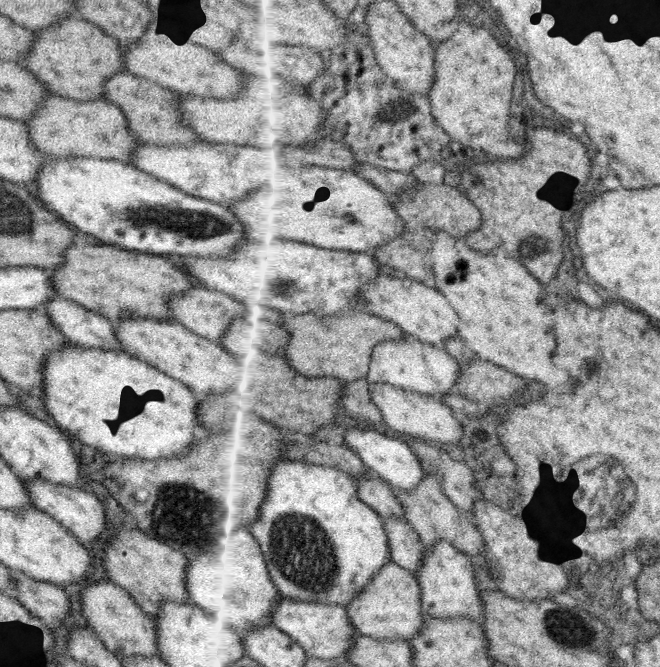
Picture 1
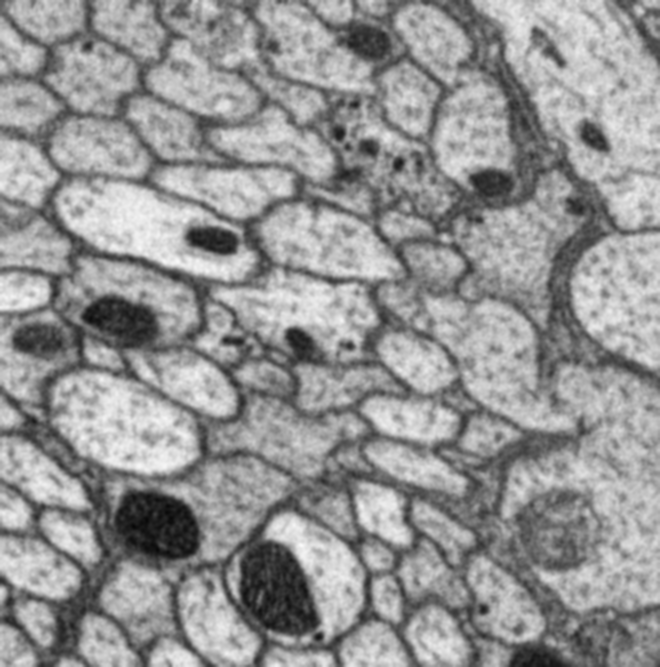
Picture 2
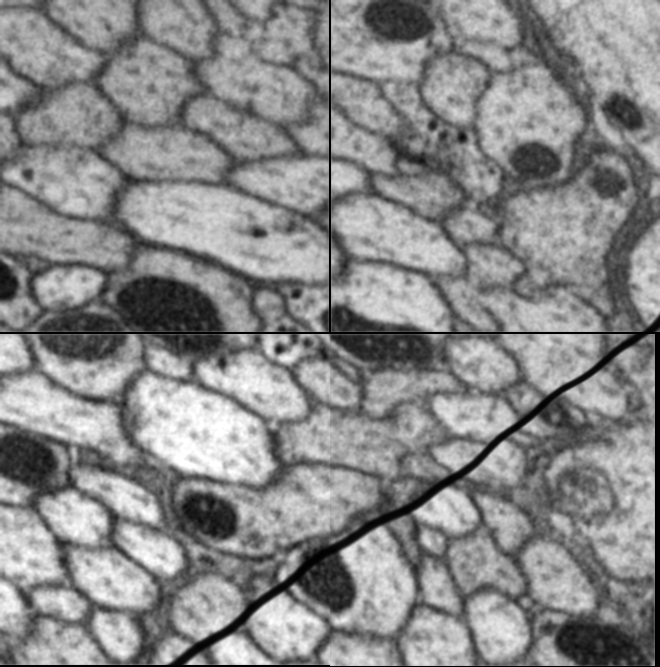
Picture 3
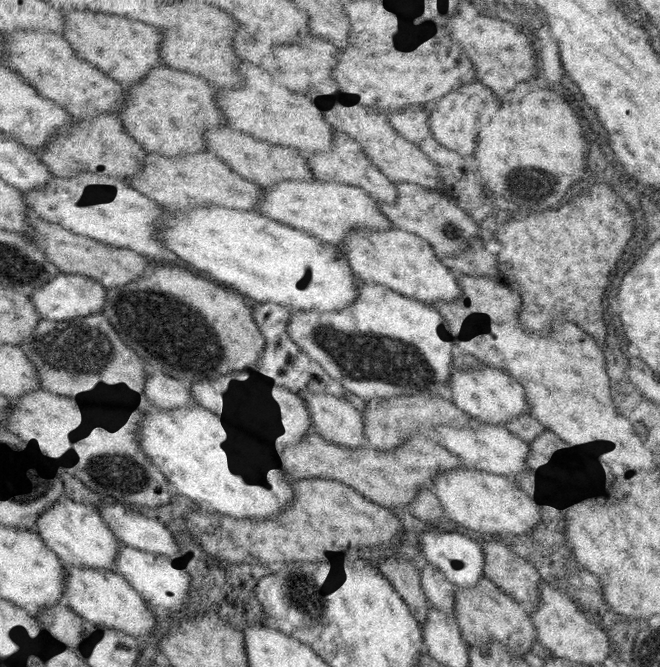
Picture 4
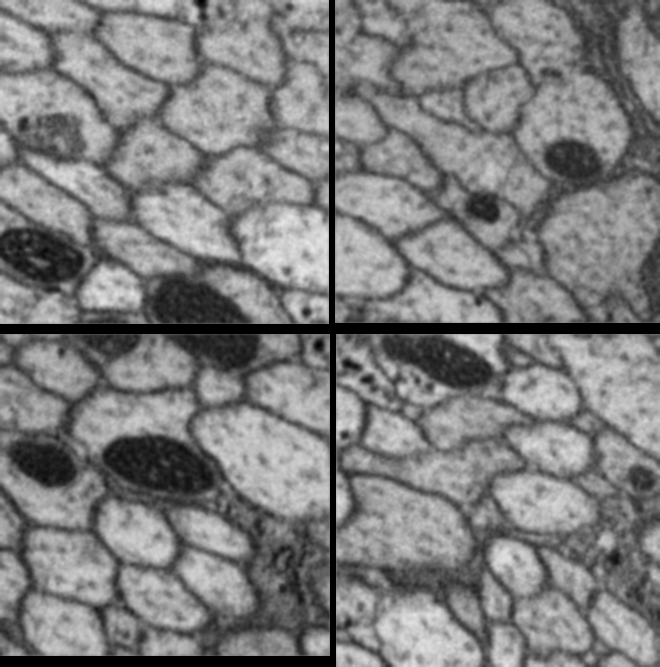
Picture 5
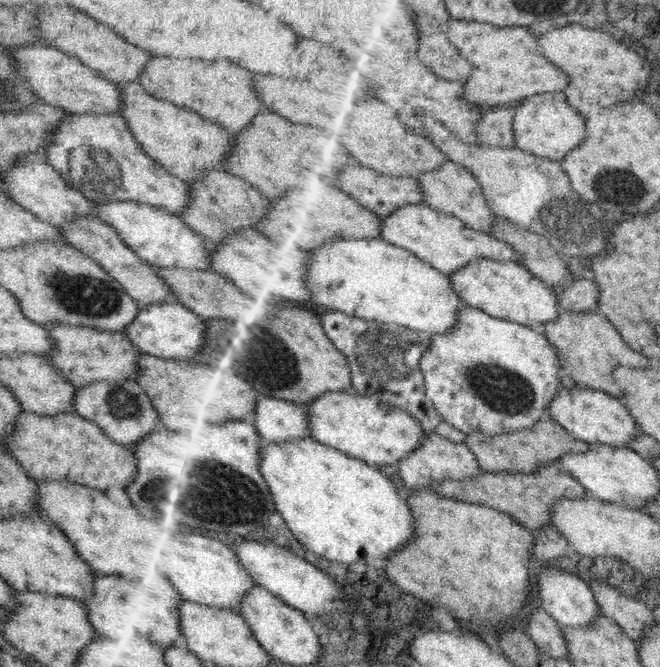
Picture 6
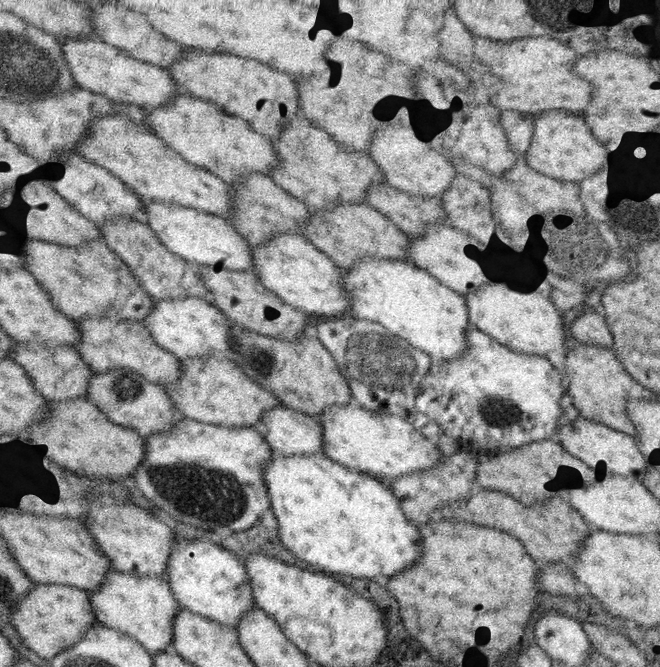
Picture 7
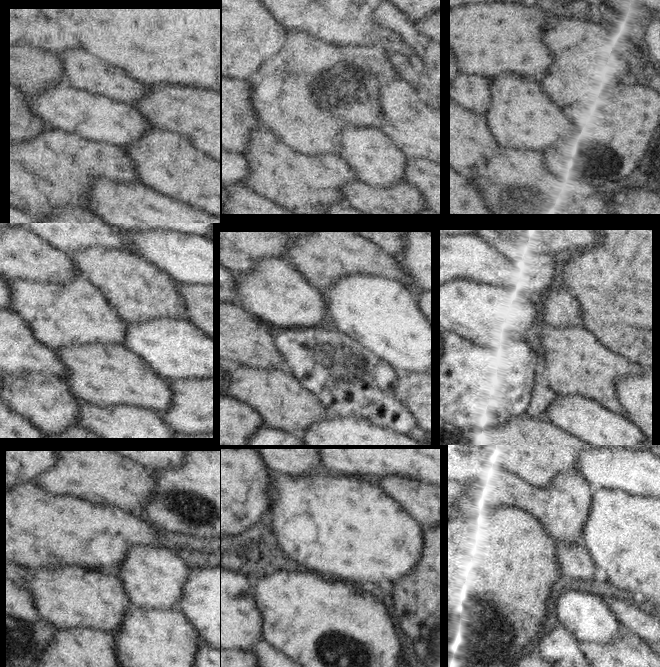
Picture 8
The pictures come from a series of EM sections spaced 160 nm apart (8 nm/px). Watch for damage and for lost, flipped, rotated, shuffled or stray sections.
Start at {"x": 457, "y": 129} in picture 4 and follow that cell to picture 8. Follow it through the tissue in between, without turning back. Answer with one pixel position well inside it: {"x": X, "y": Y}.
{"x": 522, "y": 117}

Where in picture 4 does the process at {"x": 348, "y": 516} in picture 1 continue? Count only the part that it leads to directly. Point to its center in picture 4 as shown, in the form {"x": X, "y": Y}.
{"x": 349, "y": 613}

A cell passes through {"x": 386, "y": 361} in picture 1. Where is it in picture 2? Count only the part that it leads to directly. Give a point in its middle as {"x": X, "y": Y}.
{"x": 422, "y": 420}

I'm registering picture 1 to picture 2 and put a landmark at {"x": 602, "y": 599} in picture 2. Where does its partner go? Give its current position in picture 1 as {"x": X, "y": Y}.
{"x": 641, "y": 558}

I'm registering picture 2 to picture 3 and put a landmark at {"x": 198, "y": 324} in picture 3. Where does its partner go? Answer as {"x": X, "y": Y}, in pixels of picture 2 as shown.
{"x": 167, "y": 335}

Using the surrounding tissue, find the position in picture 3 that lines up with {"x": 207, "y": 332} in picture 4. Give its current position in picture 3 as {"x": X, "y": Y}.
{"x": 231, "y": 321}

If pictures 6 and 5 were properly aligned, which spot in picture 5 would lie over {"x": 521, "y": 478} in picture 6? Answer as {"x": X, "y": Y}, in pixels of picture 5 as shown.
{"x": 495, "y": 466}

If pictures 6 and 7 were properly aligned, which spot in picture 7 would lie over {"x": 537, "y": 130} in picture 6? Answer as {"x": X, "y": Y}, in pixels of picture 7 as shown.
{"x": 535, "y": 144}

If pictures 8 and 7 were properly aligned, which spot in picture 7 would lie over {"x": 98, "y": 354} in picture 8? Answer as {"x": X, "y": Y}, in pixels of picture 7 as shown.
{"x": 150, "y": 344}

